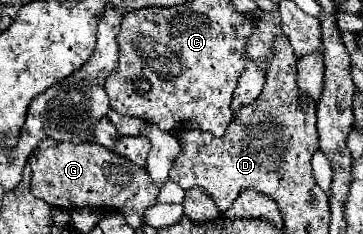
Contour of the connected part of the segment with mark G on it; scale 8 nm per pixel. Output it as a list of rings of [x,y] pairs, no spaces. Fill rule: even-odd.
[[[45,138],[31,152],[29,166],[33,170],[31,192],[49,206],[69,212],[81,208],[105,208],[117,210],[125,218],[127,212],[141,216],[147,206],[155,204],[159,194],[159,188],[151,184],[145,168],[131,164],[131,160],[103,148],[101,144],[73,144]]]

